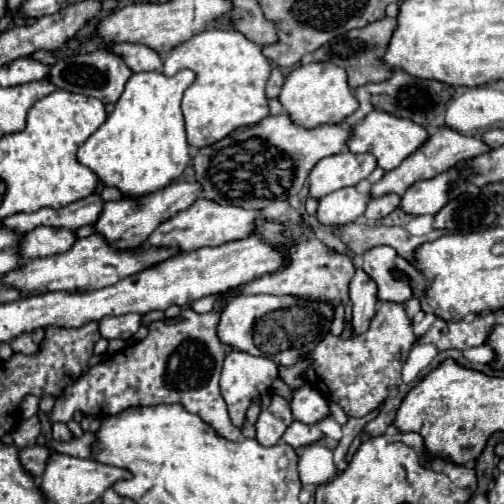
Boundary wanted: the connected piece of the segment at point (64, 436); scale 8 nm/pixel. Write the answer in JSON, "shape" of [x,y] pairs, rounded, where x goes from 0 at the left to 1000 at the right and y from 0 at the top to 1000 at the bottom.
{"shape":[[[103,839],[103,867],[111,875],[139,875],[143,871],[143,859],[135,855],[131,839]]]}

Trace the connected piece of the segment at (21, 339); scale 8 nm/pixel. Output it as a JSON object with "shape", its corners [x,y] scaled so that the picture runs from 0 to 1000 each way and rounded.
{"shape":[[[71,653],[63,661],[44,661],[36,669],[28,669],[28,677],[20,677],[20,688],[32,700],[48,700],[48,704],[63,704],[75,696],[79,681],[87,673],[87,653]]]}

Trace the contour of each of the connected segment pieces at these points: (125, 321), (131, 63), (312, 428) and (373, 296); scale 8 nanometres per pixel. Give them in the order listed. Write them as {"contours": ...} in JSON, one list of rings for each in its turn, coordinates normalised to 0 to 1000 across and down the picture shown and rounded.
{"contours":[[[[254,621],[254,625],[234,625],[234,629],[206,629],[198,637],[198,661],[210,673],[254,673],[282,645],[282,629],[286,625],[274,625],[274,621]]],[[[234,85],[234,89],[222,89],[222,101],[242,109],[250,129],[270,145],[274,141],[310,141],[321,133],[321,113],[294,89]]],[[[583,835],[583,839],[567,851],[560,875],[567,875],[571,883],[579,883],[583,891],[591,891],[591,887],[599,887],[599,883],[619,883],[619,879],[635,875],[639,867],[643,867],[643,859],[639,859],[627,843],[607,843],[607,839]]],[[[706,534],[706,546],[694,562],[694,597],[702,661],[722,661],[746,621],[750,601],[750,569],[722,534]]]]}

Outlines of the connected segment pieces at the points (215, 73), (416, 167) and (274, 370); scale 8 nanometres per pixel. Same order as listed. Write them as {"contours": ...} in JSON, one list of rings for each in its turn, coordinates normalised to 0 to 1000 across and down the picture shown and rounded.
{"contours":[[[[413,58],[393,69],[385,69],[377,81],[353,89],[349,97],[337,101],[337,109],[325,121],[321,145],[325,149],[345,149],[361,137],[381,137],[389,145],[389,161],[381,173],[369,177],[365,196],[361,196],[361,224],[369,236],[369,264],[373,264],[373,284],[389,296],[421,288],[448,268],[456,268],[472,252],[492,252],[508,248],[512,240],[532,232],[532,196],[528,196],[528,161],[540,141],[536,121],[520,109],[520,89],[496,81],[472,62],[440,62],[440,58]]],[[[873,256],[869,264],[853,268],[849,280],[845,280],[825,304],[817,304],[810,315],[802,315],[794,331],[786,331],[786,335],[778,335],[778,339],[766,339],[766,347],[762,347],[750,363],[738,367],[734,387],[738,387],[738,391],[754,391],[754,387],[766,387],[766,383],[802,387],[806,375],[810,375],[813,367],[821,367],[825,359],[857,355],[857,351],[881,343],[885,335],[901,331],[905,323],[913,323],[913,319],[933,319],[933,315],[940,315],[940,312],[948,312],[948,308],[956,308],[956,304],[968,304],[968,300],[972,300],[972,292],[968,292],[956,276],[948,276],[948,272],[940,272],[940,268],[917,268],[917,264],[901,260],[901,256]]],[[[460,696],[448,716],[444,716],[444,732],[440,732],[440,752],[437,752],[437,768],[440,768],[440,784],[444,796],[452,804],[452,819],[456,831],[468,847],[480,847],[484,839],[484,823],[492,815],[492,808],[500,804],[500,792],[516,788],[520,780],[528,780],[540,764],[540,756],[552,748],[552,728],[540,712],[532,708],[504,708],[480,696]]]]}

